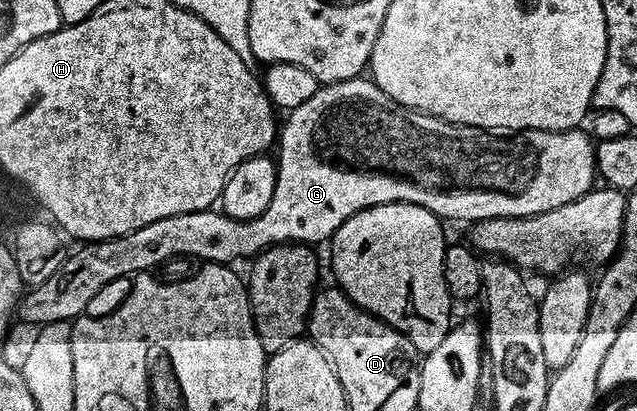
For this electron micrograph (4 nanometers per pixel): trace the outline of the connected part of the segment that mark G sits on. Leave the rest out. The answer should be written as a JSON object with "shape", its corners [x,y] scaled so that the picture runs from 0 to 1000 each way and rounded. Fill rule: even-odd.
{"shape":[[[560,190],[556,195],[534,195],[529,204],[512,204],[498,212],[493,238],[480,238],[474,258],[458,263],[451,275],[452,294],[444,294],[443,309],[436,321],[436,360],[440,350],[440,380],[436,377],[436,406],[433,411],[433,450],[430,453],[430,482],[424,482],[424,501],[413,521],[397,535],[369,535],[367,528],[353,521],[345,511],[322,511],[317,516],[294,516],[286,523],[273,523],[267,530],[250,533],[248,540],[232,543],[201,572],[184,577],[181,584],[141,589],[130,596],[129,608],[116,623],[108,620],[94,650],[88,672],[74,679],[66,691],[49,698],[35,723],[28,740],[28,769],[55,793],[71,788],[89,788],[115,781],[127,771],[132,762],[133,745],[154,710],[157,698],[173,689],[185,672],[210,672],[239,657],[239,650],[261,635],[273,623],[300,623],[305,618],[314,630],[314,637],[331,637],[334,642],[363,645],[364,633],[375,623],[400,625],[418,603],[429,599],[446,599],[454,589],[463,589],[471,599],[498,599],[513,586],[556,521],[562,521],[576,506],[586,506],[595,496],[655,496],[669,511],[675,511],[683,526],[703,535],[741,535],[752,540],[757,535],[782,535],[786,530],[808,530],[812,526],[843,526],[857,511],[870,511],[876,501],[889,501],[889,491],[901,491],[911,477],[918,477],[922,467],[929,465],[932,440],[937,436],[936,416],[936,363],[932,341],[922,319],[911,311],[896,311],[887,321],[859,321],[843,311],[818,311],[815,316],[774,316],[771,311],[741,311],[735,302],[706,302],[700,292],[691,292],[684,282],[675,282],[670,273],[655,273],[651,268],[615,268],[622,273],[608,273],[603,263],[589,263],[584,253],[570,253],[565,243],[598,243],[604,241],[601,219],[593,207],[586,204],[582,192]]]}

